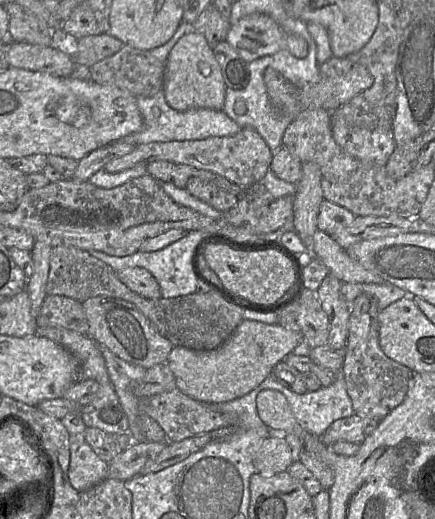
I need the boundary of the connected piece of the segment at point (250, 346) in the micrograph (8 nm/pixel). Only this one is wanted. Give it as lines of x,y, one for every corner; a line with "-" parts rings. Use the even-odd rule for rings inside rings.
243,319
229,338
211,351
197,351
174,346
168,356
178,389
189,397
207,404
219,404
238,399
257,388
277,363
291,354
302,340
299,330
279,324

